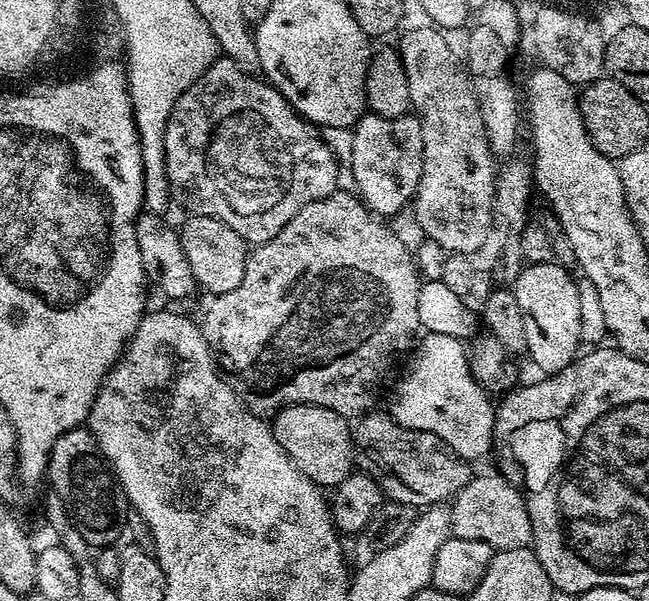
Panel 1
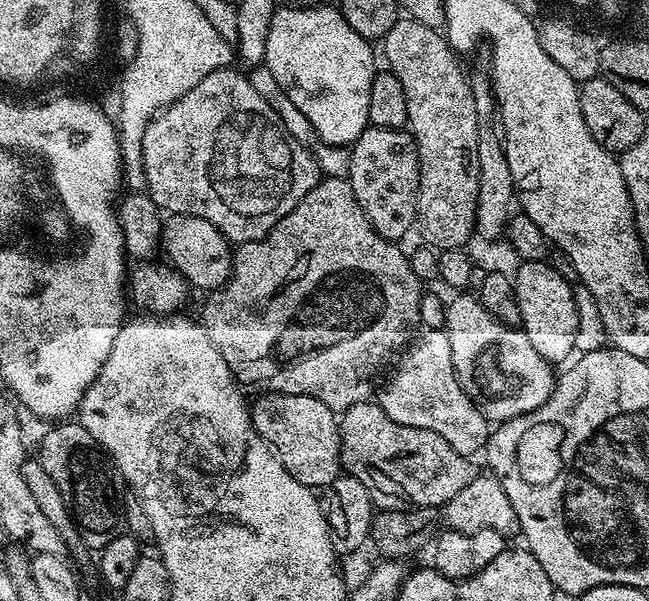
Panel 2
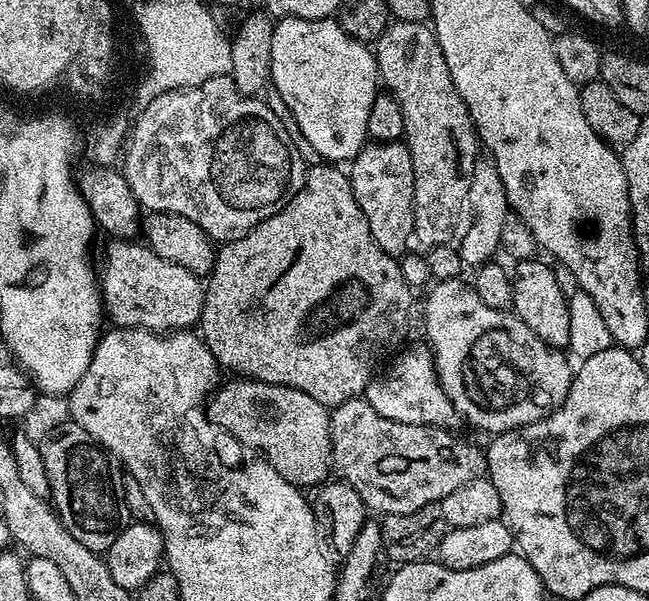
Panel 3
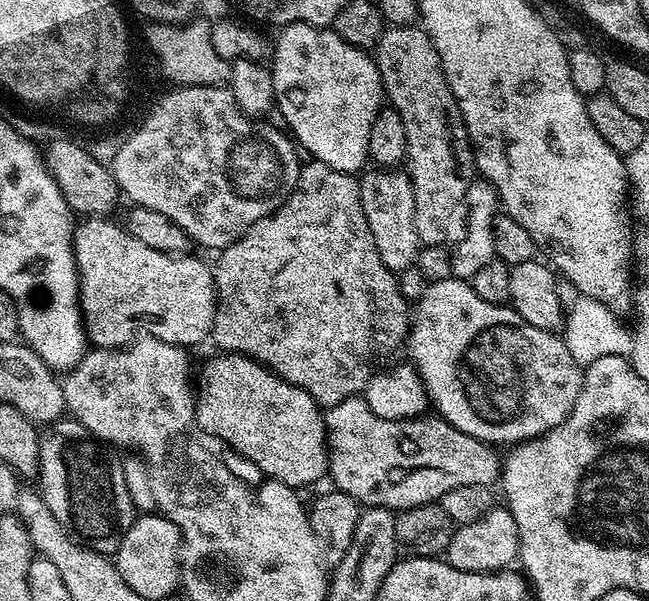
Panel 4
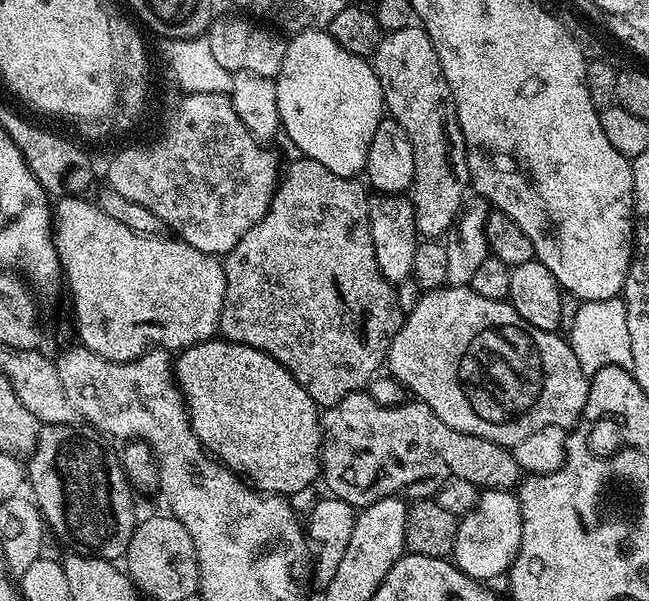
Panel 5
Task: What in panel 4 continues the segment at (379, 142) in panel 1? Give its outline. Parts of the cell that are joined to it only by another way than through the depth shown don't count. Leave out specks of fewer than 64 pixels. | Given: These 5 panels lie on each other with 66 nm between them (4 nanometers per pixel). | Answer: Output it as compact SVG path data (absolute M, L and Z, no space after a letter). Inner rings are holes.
M379 166L371 170L373 172L365 171L359 177L362 210L366 214L366 222L370 226L374 246L378 246L378 258L382 258L382 262L391 272L399 274L402 270L413 267L416 254L422 247L418 234L414 230L412 181L404 170Z

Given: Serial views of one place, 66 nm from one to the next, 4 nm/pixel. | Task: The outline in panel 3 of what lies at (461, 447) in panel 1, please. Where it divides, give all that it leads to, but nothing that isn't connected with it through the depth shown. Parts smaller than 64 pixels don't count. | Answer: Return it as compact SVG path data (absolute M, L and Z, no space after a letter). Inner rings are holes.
M421 344L405 350L372 378L365 388L364 399L370 402L370 406L382 418L389 418L391 421L406 422L407 425L434 425L449 430L457 427L460 415L450 402L449 396L442 390L431 349Z

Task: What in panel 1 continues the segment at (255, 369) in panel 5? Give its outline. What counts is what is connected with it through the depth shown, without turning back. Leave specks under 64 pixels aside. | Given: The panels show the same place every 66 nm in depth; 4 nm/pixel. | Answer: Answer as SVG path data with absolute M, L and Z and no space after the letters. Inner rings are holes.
M289 404L288 407L275 413L273 420L276 421L271 421L270 427L274 438L282 446L282 450L286 450L286 454L292 459L294 466L298 466L298 470L303 476L313 480L321 489L341 484L354 471L354 464L352 464L354 432L349 421L345 417L339 416L334 410L326 410L322 406L313 404Z

